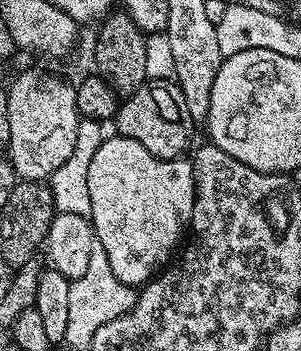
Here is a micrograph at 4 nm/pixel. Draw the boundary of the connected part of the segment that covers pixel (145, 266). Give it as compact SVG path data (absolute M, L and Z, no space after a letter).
M107 135L88 162L88 198L96 244L106 253L112 274L125 284L145 286L167 263L182 231L190 224L194 213L194 166L186 158L156 158L132 138Z

